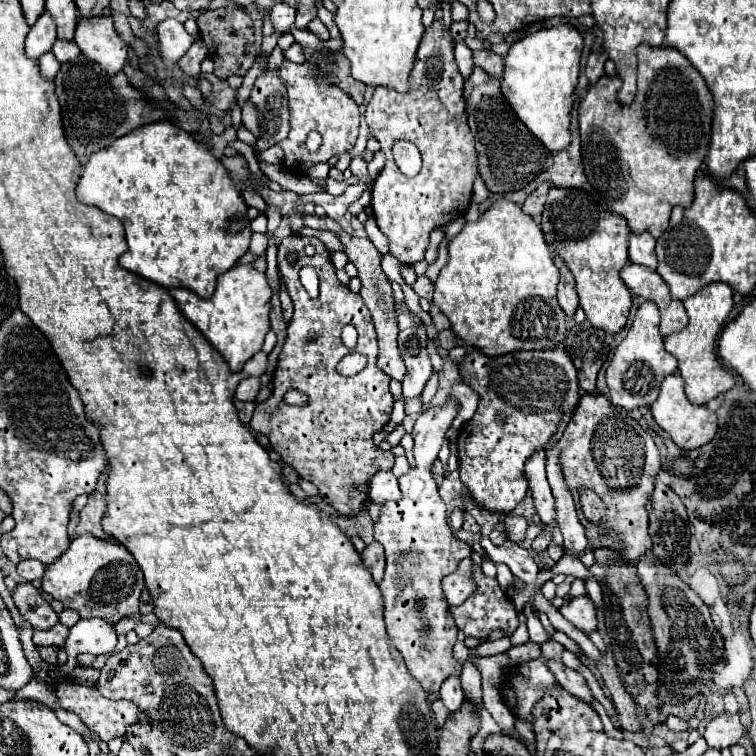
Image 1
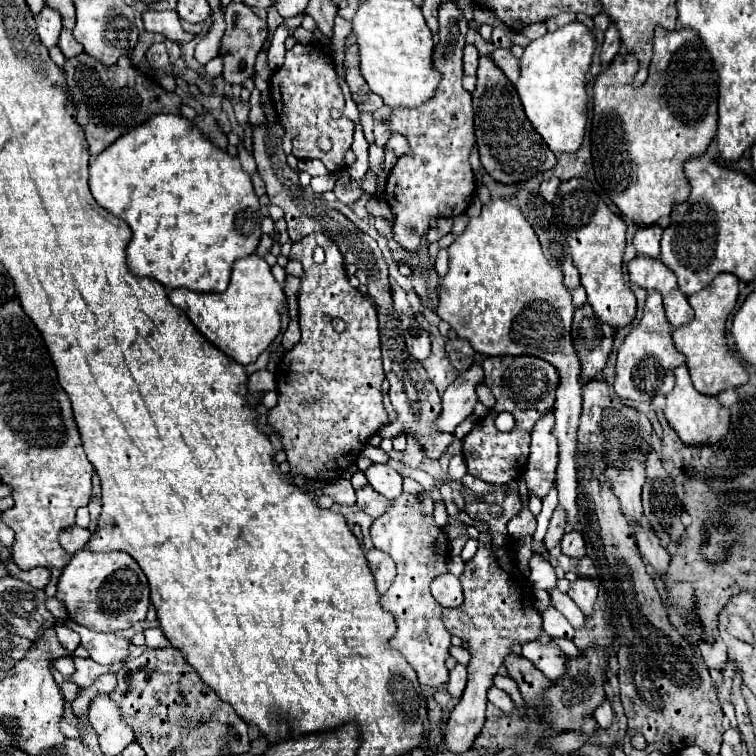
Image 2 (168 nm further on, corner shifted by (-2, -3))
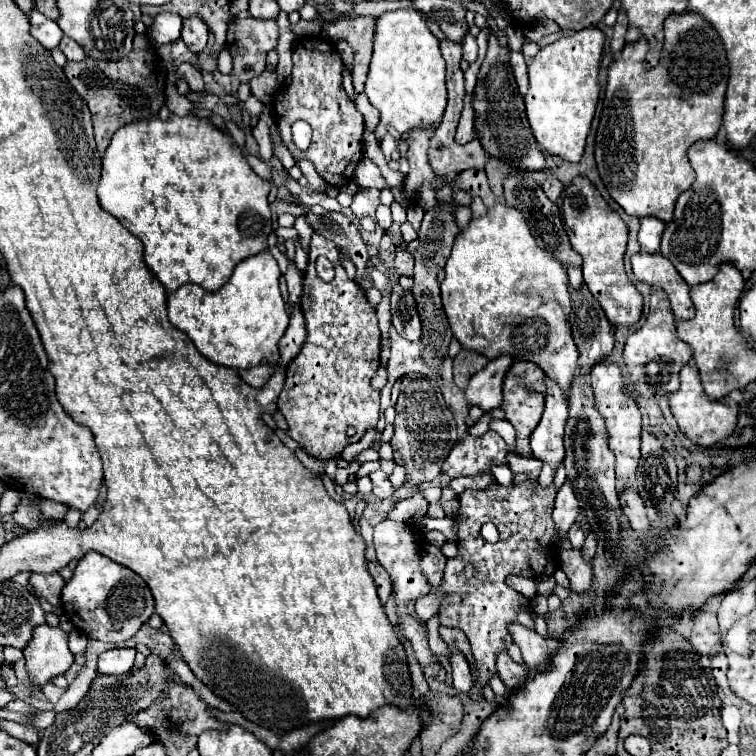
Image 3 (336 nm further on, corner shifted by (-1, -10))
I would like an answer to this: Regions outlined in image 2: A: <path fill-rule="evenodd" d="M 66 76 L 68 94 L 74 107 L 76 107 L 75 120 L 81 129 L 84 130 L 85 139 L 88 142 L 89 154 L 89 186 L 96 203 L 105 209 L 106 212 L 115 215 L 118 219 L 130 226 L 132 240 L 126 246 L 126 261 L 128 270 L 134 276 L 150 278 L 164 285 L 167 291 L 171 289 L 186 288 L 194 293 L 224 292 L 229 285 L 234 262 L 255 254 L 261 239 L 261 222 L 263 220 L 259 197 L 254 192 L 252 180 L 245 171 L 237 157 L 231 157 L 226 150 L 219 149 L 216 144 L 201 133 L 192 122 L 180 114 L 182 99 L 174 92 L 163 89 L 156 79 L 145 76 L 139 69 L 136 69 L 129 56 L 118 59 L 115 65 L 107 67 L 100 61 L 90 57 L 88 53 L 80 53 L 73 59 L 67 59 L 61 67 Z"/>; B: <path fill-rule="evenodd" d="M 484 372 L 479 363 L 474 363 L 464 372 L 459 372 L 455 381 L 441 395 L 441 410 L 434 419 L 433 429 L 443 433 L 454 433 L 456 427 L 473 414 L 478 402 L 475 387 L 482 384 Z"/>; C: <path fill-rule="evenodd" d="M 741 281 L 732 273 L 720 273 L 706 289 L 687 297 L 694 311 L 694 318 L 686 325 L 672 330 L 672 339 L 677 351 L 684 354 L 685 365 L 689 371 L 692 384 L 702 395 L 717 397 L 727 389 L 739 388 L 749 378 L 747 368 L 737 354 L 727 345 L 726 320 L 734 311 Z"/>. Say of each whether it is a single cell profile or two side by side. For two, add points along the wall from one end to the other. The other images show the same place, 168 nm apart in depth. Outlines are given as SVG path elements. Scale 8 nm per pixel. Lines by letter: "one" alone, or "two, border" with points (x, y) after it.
A: two, border (180, 115), (173, 113), (153, 115), (146, 121), (128, 130), (102, 152), (91, 158)
B: one
C: one

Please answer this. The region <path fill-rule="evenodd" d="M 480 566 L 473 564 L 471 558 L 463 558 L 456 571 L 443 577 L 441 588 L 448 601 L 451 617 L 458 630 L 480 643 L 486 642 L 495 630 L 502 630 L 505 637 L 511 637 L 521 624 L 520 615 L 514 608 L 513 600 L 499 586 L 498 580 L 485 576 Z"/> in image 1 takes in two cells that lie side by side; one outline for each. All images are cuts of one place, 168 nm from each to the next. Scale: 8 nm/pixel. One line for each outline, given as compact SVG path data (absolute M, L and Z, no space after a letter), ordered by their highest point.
M463 558L456 571L443 577L441 588L449 607L463 604L474 592L475 582L471 579L472 564L471 558Z
M472 564L471 579L475 582L475 590L463 604L449 607L451 617L455 620L458 630L465 636L475 638L480 643L486 642L495 630L502 630L504 636L511 637L521 624L520 615L514 608L513 600L508 598L506 592L499 586L498 580L485 576L481 565Z

